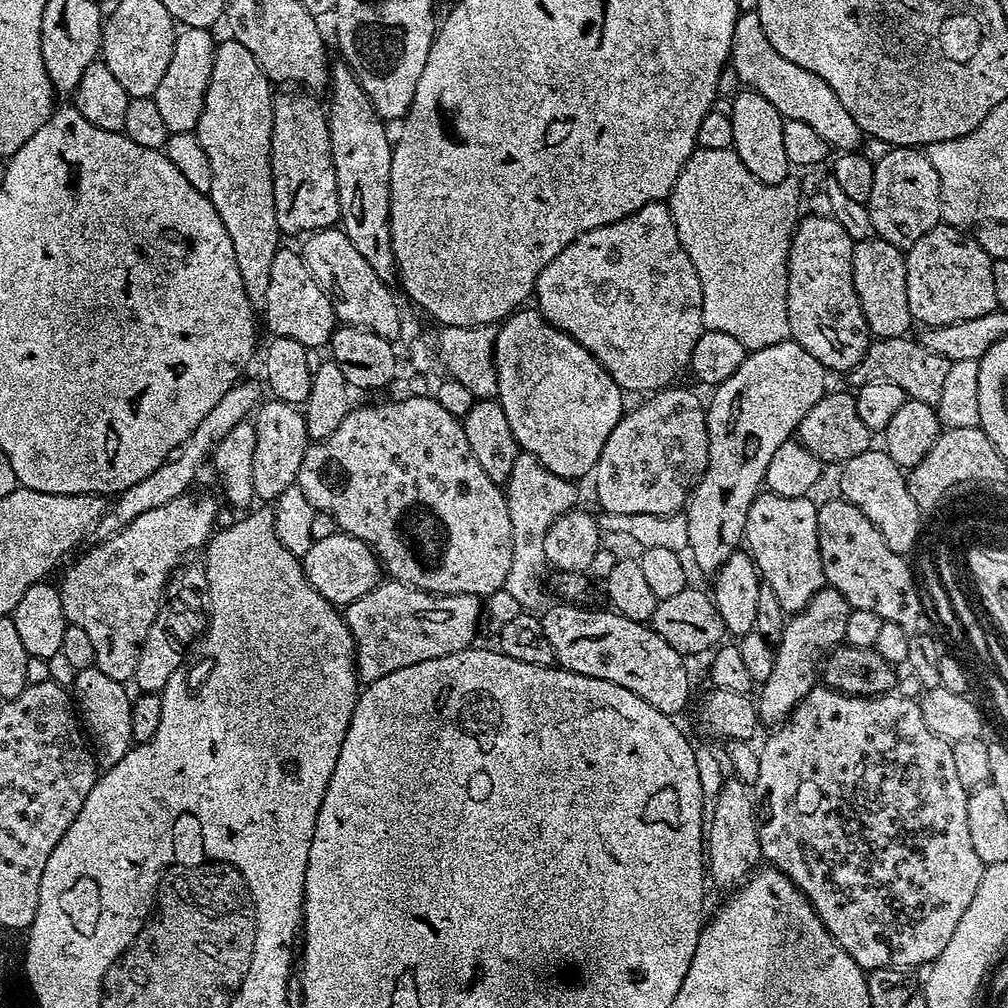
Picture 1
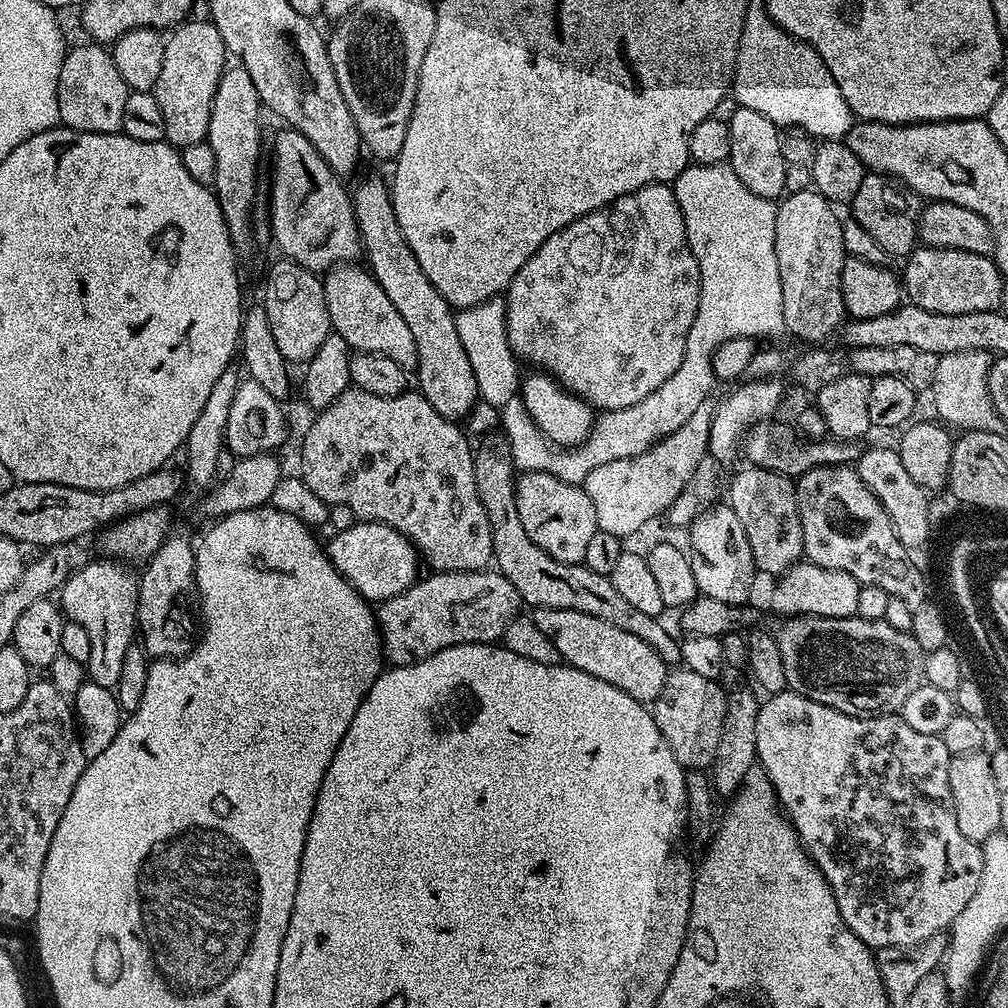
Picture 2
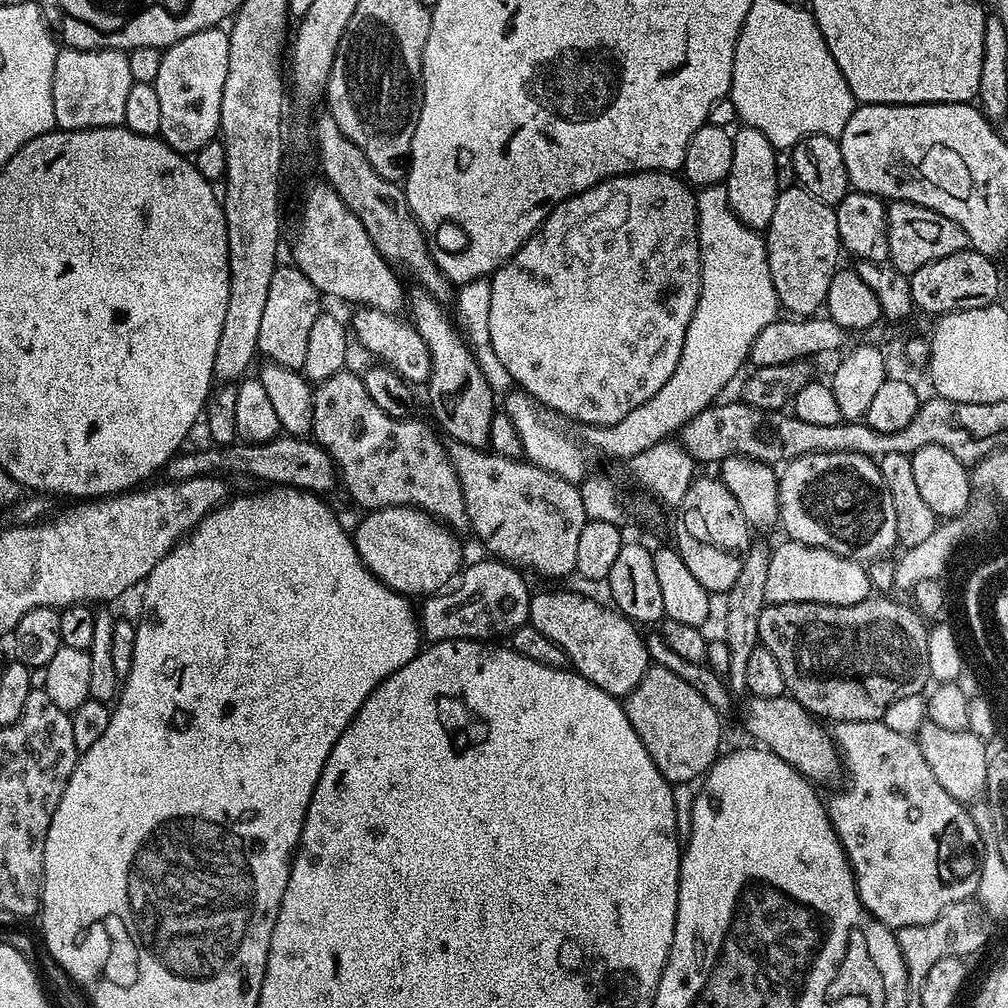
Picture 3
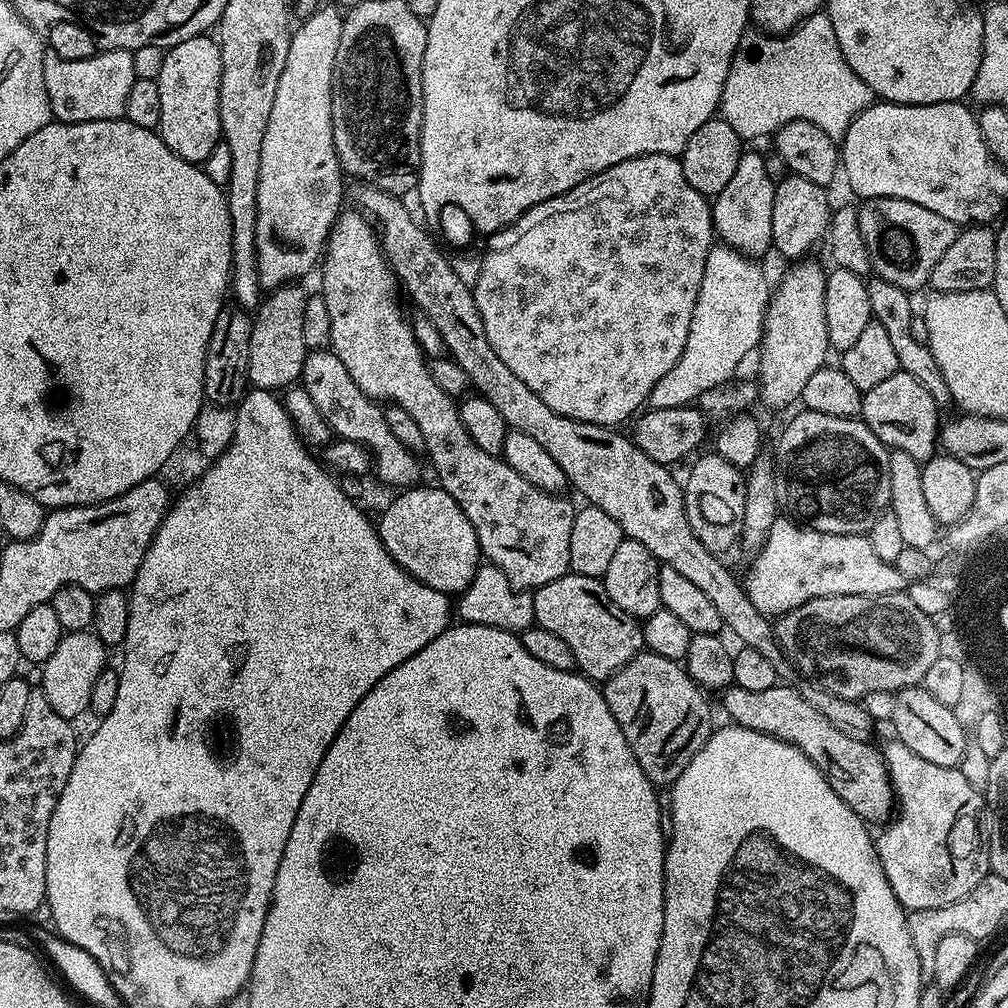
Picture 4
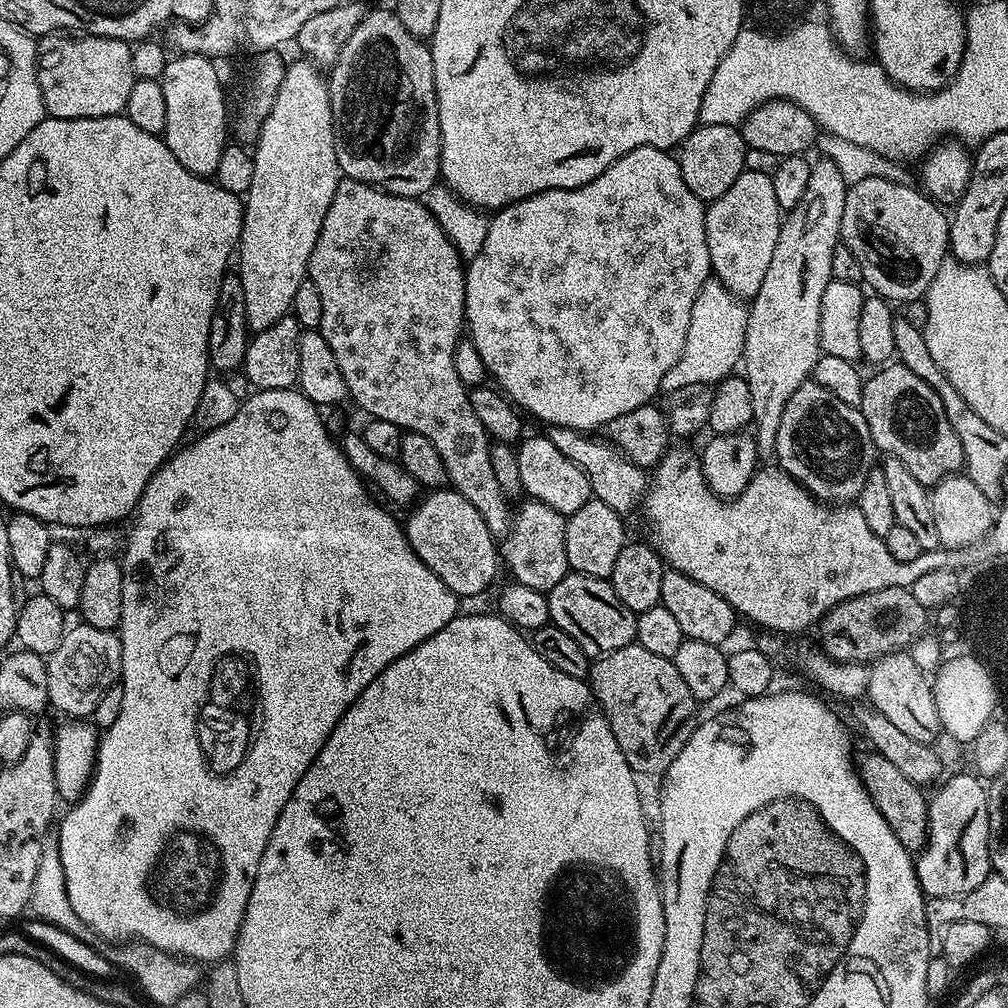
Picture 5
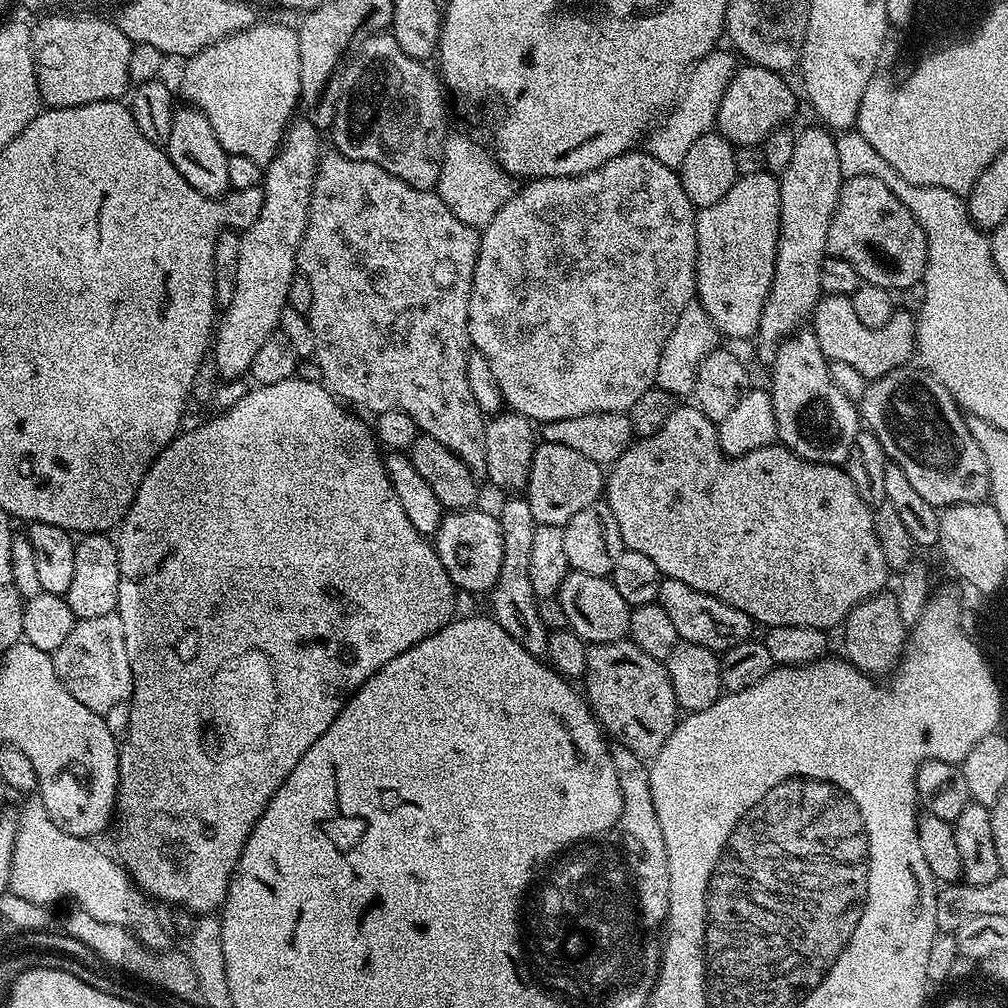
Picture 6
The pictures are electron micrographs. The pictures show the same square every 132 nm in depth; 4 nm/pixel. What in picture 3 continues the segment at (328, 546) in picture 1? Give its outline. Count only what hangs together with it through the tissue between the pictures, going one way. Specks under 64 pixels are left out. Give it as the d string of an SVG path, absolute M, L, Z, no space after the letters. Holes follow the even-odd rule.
M377 508L364 514L354 531L356 553L387 588L409 598L423 597L447 589L461 571L460 544L452 532L419 508Z

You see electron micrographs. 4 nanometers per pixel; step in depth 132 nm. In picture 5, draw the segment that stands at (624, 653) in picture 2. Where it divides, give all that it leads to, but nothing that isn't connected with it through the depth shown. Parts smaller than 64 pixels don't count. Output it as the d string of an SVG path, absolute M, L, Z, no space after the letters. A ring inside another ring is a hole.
M569 571L567 576L546 593L550 606L550 621L557 624L589 658L599 658L622 646L633 643L636 638L637 613L631 612L618 598L607 579L598 576L584 576L580 572Z

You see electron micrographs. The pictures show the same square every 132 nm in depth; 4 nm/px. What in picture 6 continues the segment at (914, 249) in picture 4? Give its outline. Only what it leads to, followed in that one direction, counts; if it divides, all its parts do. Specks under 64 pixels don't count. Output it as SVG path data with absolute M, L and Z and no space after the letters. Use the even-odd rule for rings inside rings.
M849 176L841 183L840 200L828 231L827 255L841 256L858 270L865 284L902 290L921 283L928 261L928 243L922 226L894 198L894 190L878 178Z

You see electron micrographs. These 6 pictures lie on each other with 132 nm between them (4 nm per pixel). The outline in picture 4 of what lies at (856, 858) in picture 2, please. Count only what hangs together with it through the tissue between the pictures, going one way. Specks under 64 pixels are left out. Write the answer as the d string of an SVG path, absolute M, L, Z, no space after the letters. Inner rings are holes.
M889 740L882 755L898 811L883 825L884 833L875 837L876 857L894 898L908 912L950 906L970 894L990 872L982 843L981 793L966 782L959 767L934 766L934 762L918 758L902 741Z

